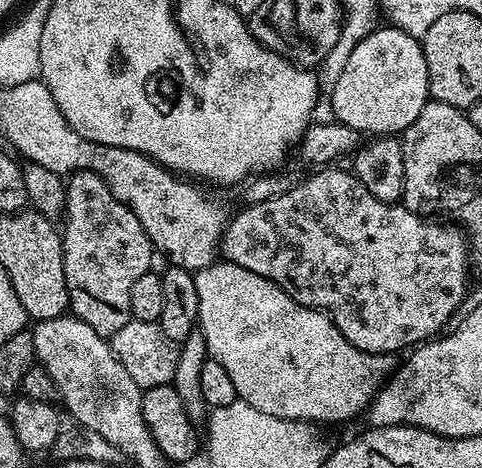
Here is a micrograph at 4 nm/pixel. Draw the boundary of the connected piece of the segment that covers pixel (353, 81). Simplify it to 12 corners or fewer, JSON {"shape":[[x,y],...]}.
{"shape":[[384,24],[331,83],[335,121],[396,136],[430,101],[421,39]]}

